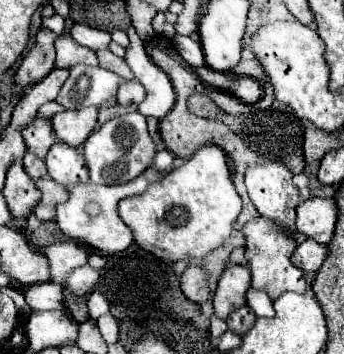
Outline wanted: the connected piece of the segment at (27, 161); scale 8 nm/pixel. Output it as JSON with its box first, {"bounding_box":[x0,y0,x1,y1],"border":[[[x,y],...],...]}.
{"bounding_box":[22,151,48,179],"border":[[[26,151],[22,163],[24,163],[24,171],[26,171],[32,179],[40,179],[40,177],[46,177],[46,175],[48,175],[48,173],[46,173],[46,163],[44,163],[42,159],[38,159],[36,155],[32,155],[30,151]]]}

